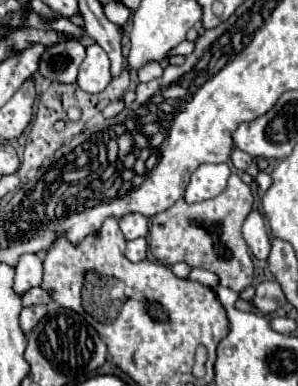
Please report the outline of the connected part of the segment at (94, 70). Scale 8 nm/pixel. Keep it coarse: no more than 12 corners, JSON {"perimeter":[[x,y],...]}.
{"perimeter":[[99,45],[87,47],[77,85],[101,93],[111,81],[109,57]]}

